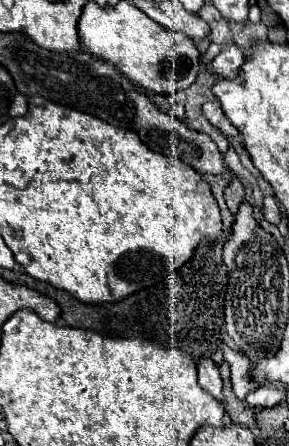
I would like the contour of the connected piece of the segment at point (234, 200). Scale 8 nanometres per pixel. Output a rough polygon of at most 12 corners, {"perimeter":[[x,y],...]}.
{"perimeter":[[237,178],[227,186],[227,206],[231,214],[237,214],[237,208],[243,200],[243,186]]}

